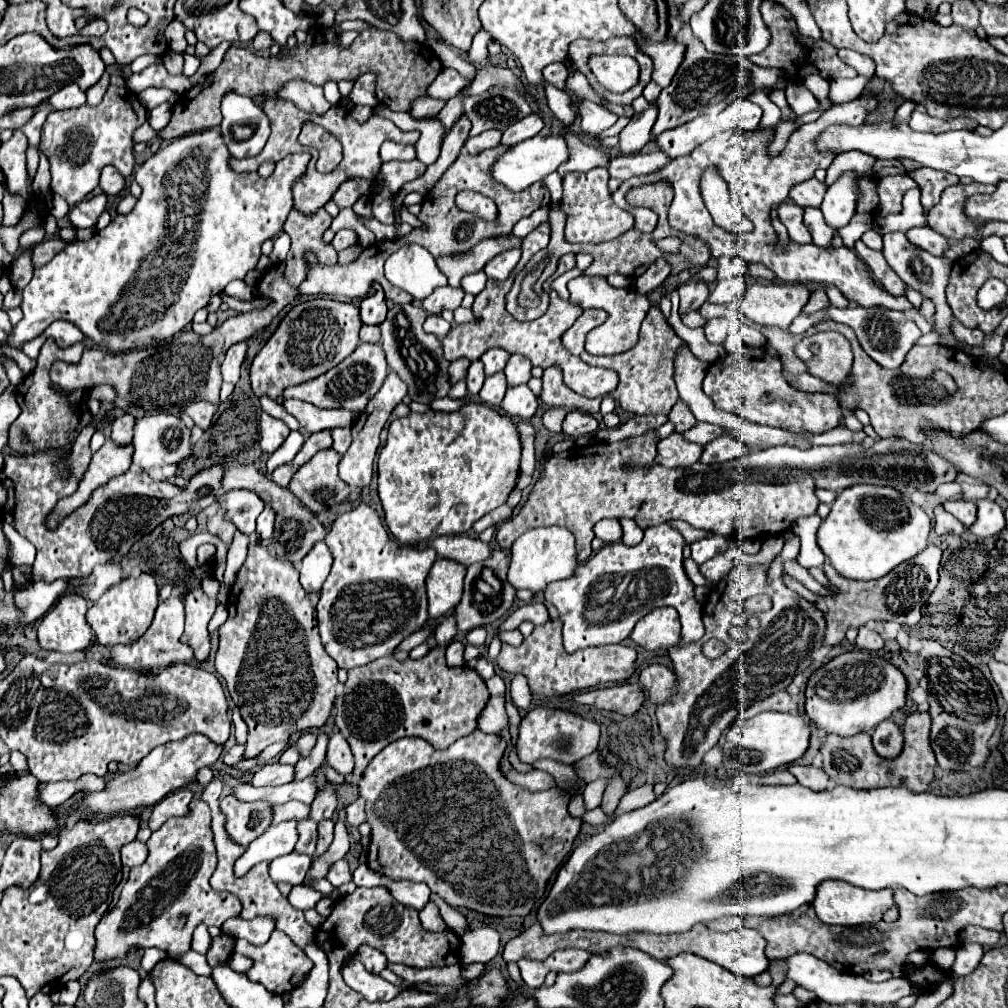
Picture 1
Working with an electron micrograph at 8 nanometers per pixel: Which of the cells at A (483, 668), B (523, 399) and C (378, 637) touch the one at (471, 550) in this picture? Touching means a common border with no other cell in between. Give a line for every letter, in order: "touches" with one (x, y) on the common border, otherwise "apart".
A: apart
B: apart
C: touches (433, 548)

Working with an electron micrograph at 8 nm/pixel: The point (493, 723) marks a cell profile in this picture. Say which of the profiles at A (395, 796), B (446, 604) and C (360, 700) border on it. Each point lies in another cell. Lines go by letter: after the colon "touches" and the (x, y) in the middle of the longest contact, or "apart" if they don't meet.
A: touches (487, 733)
B: apart
C: touches (480, 712)

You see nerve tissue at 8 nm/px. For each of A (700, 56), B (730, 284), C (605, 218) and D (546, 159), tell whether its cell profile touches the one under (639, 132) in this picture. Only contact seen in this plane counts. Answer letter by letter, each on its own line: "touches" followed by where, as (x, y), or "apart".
A: touches (656, 119)
B: apart
C: apart
D: apart

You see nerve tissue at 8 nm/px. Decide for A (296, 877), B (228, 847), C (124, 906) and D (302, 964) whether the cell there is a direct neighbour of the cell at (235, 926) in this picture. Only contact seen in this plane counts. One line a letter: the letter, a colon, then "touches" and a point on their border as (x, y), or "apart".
A: apart
B: touches (261, 915)
C: touches (229, 919)
D: touches (253, 943)

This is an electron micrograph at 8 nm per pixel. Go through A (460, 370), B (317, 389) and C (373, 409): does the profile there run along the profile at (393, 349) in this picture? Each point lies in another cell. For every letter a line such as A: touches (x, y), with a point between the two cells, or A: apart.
A: touches (448, 374)
B: touches (385, 355)
C: touches (400, 379)

